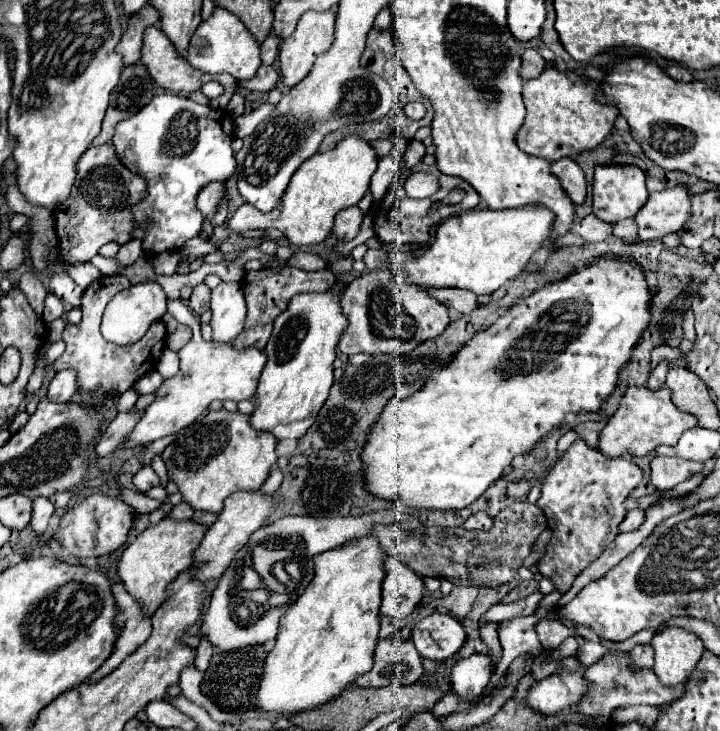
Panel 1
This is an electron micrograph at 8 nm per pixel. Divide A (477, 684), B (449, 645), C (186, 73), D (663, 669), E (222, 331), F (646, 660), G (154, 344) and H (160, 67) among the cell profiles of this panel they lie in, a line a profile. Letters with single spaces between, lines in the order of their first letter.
A
B
C H
D
E
F
G

